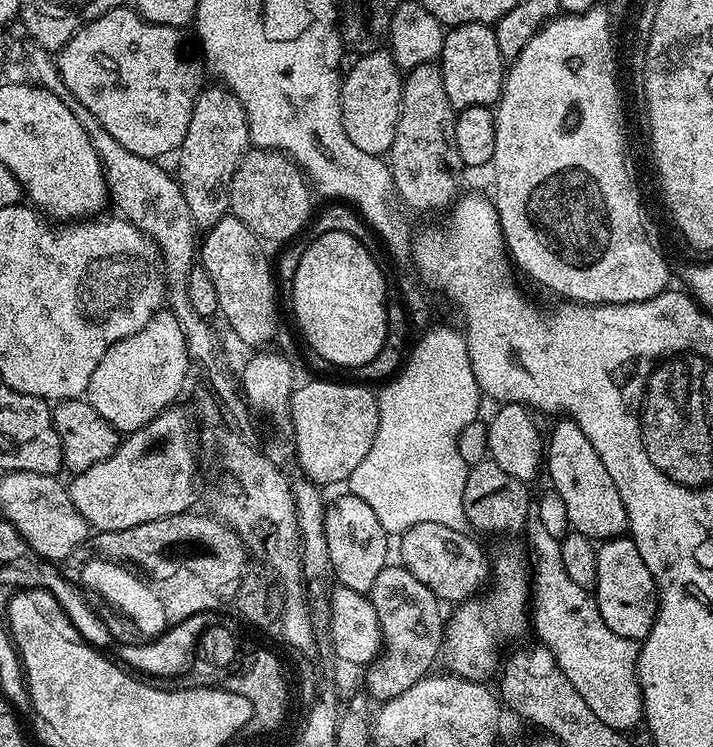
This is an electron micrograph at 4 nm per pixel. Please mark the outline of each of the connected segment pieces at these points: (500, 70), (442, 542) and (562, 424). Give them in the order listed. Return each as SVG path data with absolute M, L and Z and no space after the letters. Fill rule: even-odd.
M458 24L444 34L444 45L438 61L446 98L459 110L470 106L487 108L495 105L504 90L506 61L498 50L495 31L486 24Z
M418 522L418 526L410 526L405 532L399 533L399 563L410 570L410 574L414 574L414 578L418 578L418 582L422 582L422 586L431 590L441 602L459 602L475 597L479 593L476 591L480 588L480 579L488 572L488 560L468 535L467 531L450 530L450 526L442 526L442 522Z
M560 418L552 428L552 437L546 440L546 472L552 479L551 487L562 496L566 504L566 514L571 531L580 532L593 542L611 540L613 536L622 536L628 532L628 515L626 506L622 506L622 494L618 494L618 486L614 486L614 478L610 478L606 466L602 466L602 458L594 446L590 446L590 438L578 430L578 426L567 418Z

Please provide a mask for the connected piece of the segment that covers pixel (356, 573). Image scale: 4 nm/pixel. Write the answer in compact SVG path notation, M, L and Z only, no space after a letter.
M343 494L336 501L329 503L324 510L324 529L326 530L326 550L330 558L330 572L335 583L341 588L349 588L355 592L371 593L374 578L389 563L388 540L382 522L378 522L378 514L362 498L351 494Z

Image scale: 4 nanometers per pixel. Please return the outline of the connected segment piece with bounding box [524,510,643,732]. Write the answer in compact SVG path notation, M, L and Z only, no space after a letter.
M534 510L528 513L524 532L528 534L532 556L530 614L539 643L551 652L567 681L606 726L616 731L629 731L628 728L639 725L643 719L643 700L636 679L637 641L614 634L602 622L593 593L570 580L562 564L560 540L546 531Z

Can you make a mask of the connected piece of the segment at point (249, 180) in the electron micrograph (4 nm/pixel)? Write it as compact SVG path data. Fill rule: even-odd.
M256 150L245 156L236 169L228 191L228 206L231 215L249 226L261 240L285 243L309 225L314 214L312 196L311 183L287 156L271 150Z

